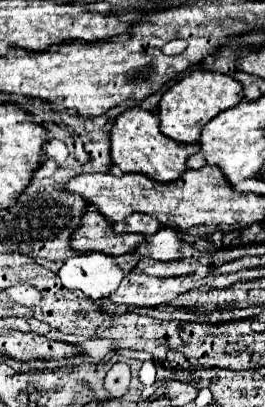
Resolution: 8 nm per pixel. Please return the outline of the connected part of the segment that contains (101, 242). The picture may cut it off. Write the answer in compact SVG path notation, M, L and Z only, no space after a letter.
M96 210L82 214L78 228L70 236L70 246L76 252L102 252L110 256L122 256L132 252L146 238L142 234L116 234L112 224Z

